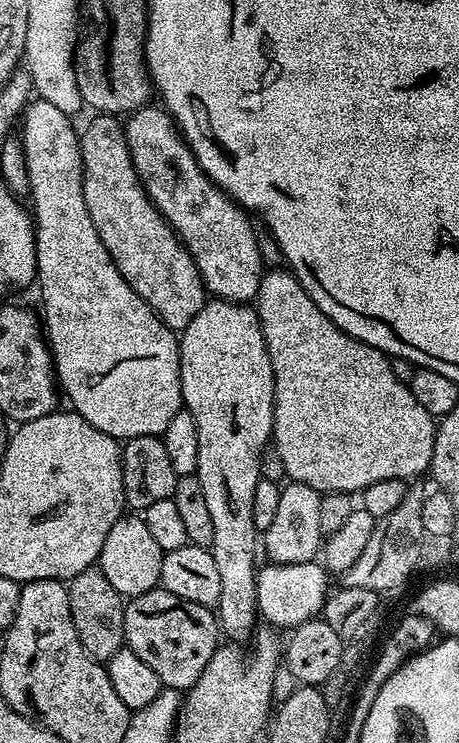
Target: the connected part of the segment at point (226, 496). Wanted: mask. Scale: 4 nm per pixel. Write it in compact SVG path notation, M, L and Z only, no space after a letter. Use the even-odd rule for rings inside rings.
M209 299L202 310L198 310L198 314L194 314L191 322L182 329L178 339L180 398L187 412L194 414L194 426L198 426L198 466L195 475L198 482L202 482L210 518L214 521L214 542L210 551L214 558L214 567L218 569L218 583L222 585L222 594L218 594L214 611L221 633L229 641L244 642L258 627L258 533L254 526L254 486L258 486L262 478L260 462L265 448L272 440L276 409L274 366L268 353L266 338L262 334L260 316L255 307L248 305L247 308L244 302Z

